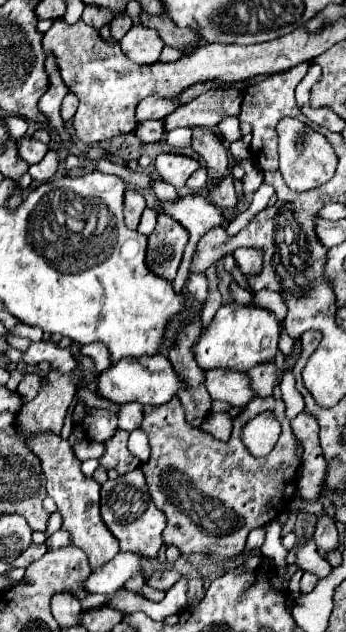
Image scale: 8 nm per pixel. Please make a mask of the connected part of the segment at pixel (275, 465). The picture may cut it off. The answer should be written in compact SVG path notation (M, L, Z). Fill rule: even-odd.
M256 397L252 403L244 407L244 411L232 421L232 433L228 441L220 441L214 435L192 427L184 417L184 407L180 399L172 399L160 407L144 407L144 421L140 425L150 439L150 459L140 465L140 469L146 475L148 491L156 503L156 507L166 515L168 525L162 533L166 545L176 545L182 555L202 553L202 555L216 555L222 559L232 559L242 553L246 535L256 529L264 527L272 519L280 515L280 511L286 507L286 501L290 503L294 485L296 485L296 469L298 469L298 457L294 453L294 433L290 429L290 421L284 417L284 401L278 401L274 397ZM262 411L272 411L276 419L282 425L280 439L272 453L268 457L256 459L248 453L248 449L240 441L240 429L242 425L256 417Z

